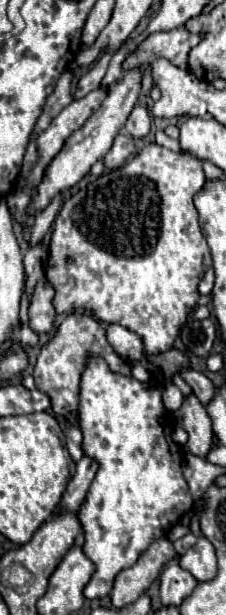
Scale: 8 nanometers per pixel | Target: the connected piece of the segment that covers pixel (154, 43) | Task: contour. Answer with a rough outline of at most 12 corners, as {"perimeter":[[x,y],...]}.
{"perimeter":[[186,28],[146,36],[122,64],[168,58],[188,68],[200,34]]}

